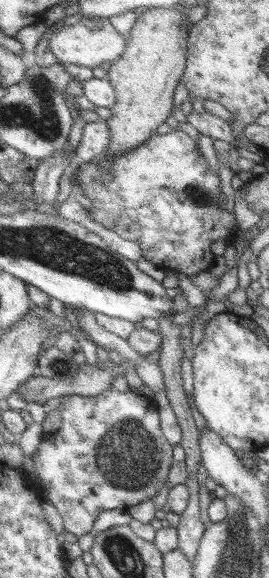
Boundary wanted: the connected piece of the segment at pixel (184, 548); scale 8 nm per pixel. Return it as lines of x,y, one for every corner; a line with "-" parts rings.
189,474
184,484
187,486
190,498
184,512
180,514
179,523
175,526
178,533
178,546
180,552
191,562
195,561
200,539
206,529
200,518
198,506
199,483
196,475

